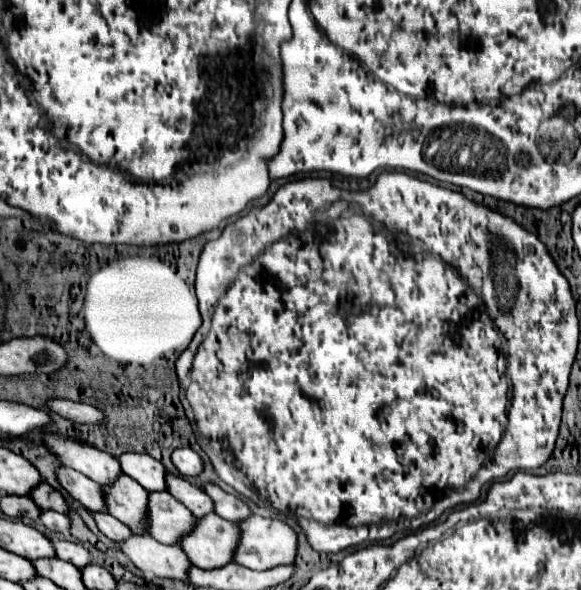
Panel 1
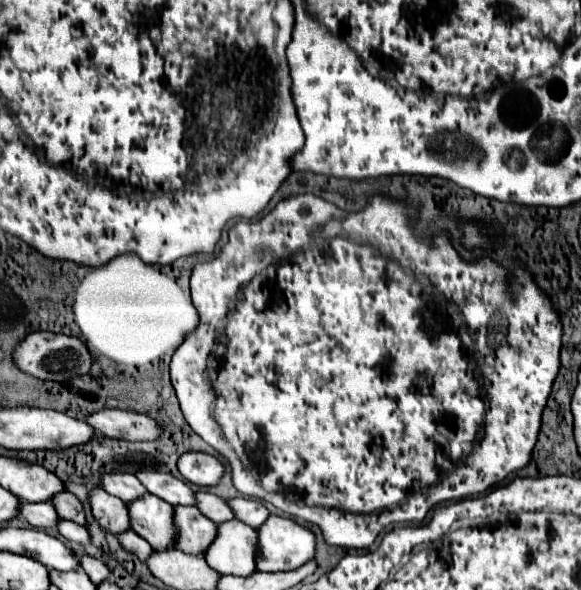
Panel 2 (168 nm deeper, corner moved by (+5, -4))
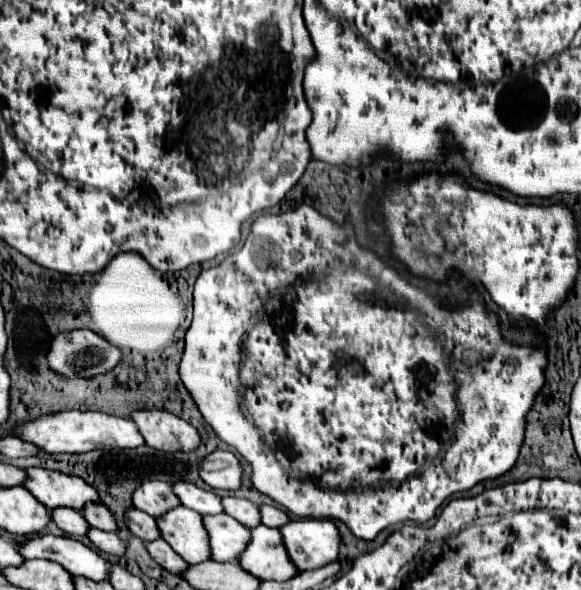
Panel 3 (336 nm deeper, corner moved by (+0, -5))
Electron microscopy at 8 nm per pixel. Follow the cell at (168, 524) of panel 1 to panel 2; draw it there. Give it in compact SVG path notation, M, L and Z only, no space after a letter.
M176 507L176 521L176 527L180 529L176 549L190 555L204 555L204 549L208 549L216 539L218 525L204 517L196 507Z

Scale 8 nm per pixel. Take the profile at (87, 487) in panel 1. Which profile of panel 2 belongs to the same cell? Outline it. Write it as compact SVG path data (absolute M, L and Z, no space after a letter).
M98 489L92 493L92 515L98 519L98 523L110 531L110 533L122 533L130 529L130 515L124 501L118 497L106 493L104 489Z

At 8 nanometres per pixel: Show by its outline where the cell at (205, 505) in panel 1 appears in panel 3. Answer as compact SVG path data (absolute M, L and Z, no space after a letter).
M223 498L223 512L233 516L237 522L241 522L247 528L255 528L261 524L261 516L257 512L257 506L243 498Z

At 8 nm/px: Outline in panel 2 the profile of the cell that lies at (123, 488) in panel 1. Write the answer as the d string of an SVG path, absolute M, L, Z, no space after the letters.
M156 495L144 497L144 501L136 501L136 505L128 505L132 513L132 529L156 549L166 551L172 549L178 539L178 529L174 523L174 507L162 501Z

